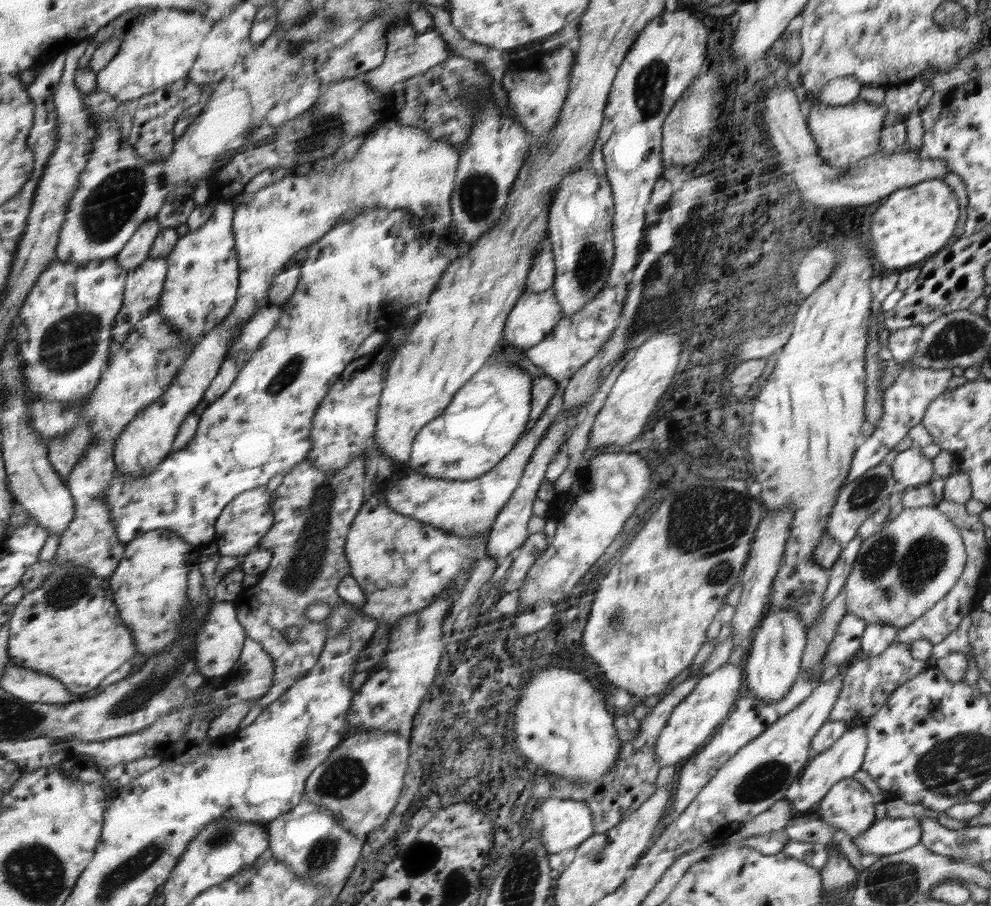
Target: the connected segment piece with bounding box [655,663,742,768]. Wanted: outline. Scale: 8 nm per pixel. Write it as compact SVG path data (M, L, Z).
M726 663L715 672L701 678L693 692L673 710L668 724L661 730L655 743L656 764L661 768L676 764L686 756L694 754L702 744L706 744L706 740L714 736L716 728L726 721L734 709L740 688L742 688L742 670L736 668L735 664Z

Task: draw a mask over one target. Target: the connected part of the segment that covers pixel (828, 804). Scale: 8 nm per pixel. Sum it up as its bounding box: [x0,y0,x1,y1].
[819,776,875,840]

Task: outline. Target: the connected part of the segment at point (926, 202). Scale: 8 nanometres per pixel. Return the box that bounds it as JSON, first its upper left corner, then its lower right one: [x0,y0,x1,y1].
[870,179,960,272]

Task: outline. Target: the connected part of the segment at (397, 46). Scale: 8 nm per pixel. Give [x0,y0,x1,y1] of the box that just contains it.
[364,21,451,96]

